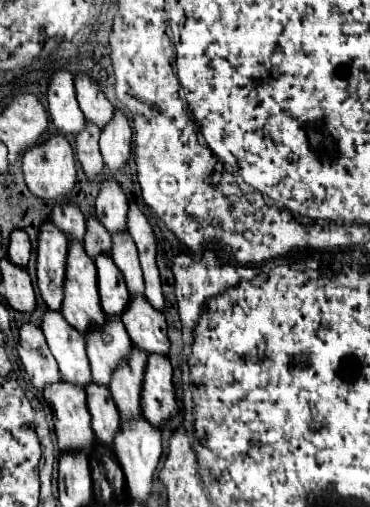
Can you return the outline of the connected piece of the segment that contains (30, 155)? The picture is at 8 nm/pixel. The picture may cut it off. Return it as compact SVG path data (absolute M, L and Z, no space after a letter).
M52 136L48 142L36 148L30 148L22 156L22 170L24 170L24 178L30 192L44 202L58 202L58 204L66 202L74 192L74 184L76 184L74 152L64 136Z

